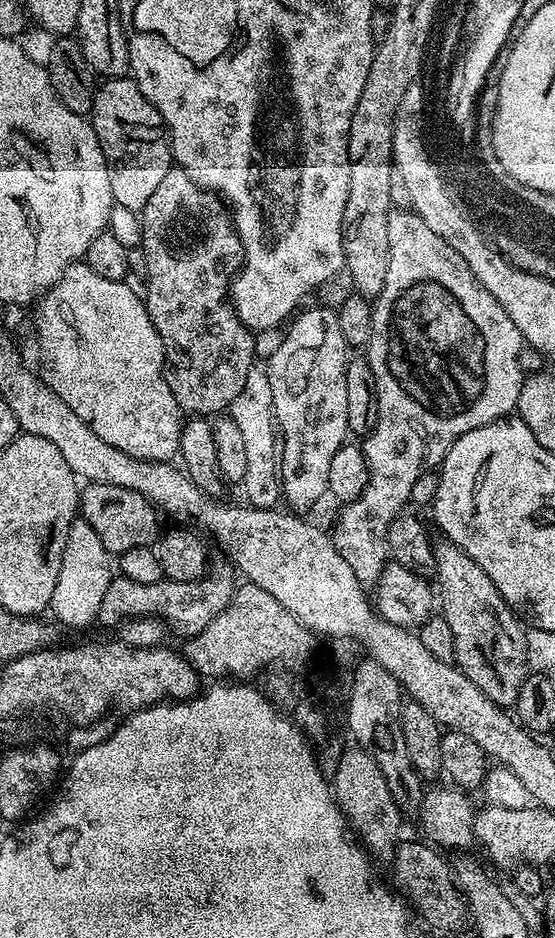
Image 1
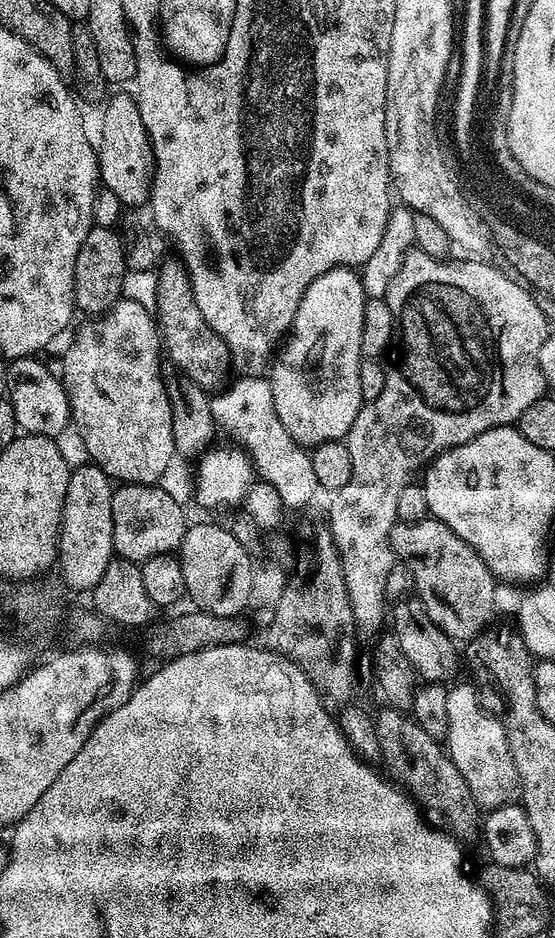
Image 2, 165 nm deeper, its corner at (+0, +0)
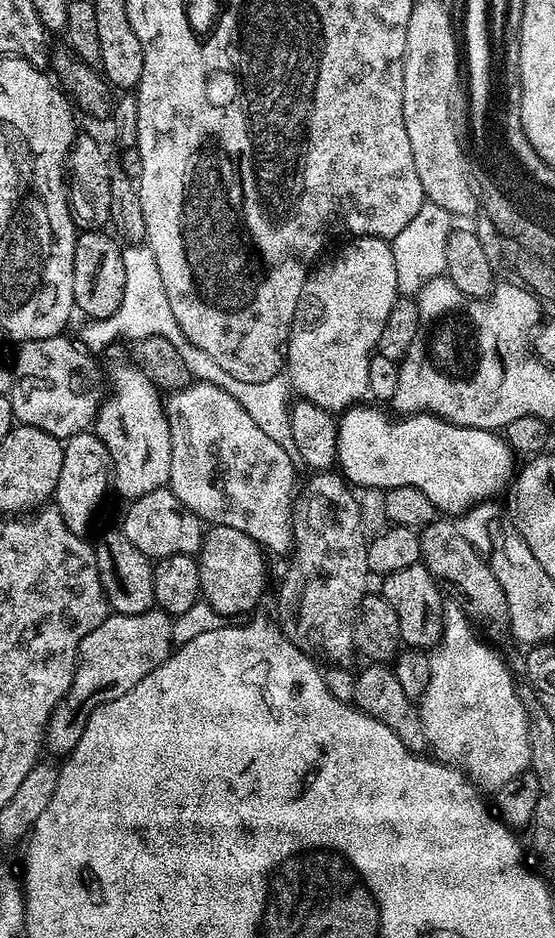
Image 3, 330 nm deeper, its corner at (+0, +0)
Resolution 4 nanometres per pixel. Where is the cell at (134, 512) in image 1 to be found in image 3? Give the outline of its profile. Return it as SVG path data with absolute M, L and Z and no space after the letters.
M171 487L150 490L150 494L142 494L127 507L122 527L126 538L130 538L130 542L142 550L142 554L149 558L159 558L174 554L196 556L199 553L204 541L205 525L189 508L182 506L182 502L178 502Z

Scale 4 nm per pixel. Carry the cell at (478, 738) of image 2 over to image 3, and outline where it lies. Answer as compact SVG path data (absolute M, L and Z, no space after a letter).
M460 606L444 609L444 632L431 649L430 682L418 701L422 726L426 730L428 748L441 761L459 766L481 789L497 790L516 775L529 771L530 730L528 715L516 692L516 680L508 664L475 632L473 621Z

